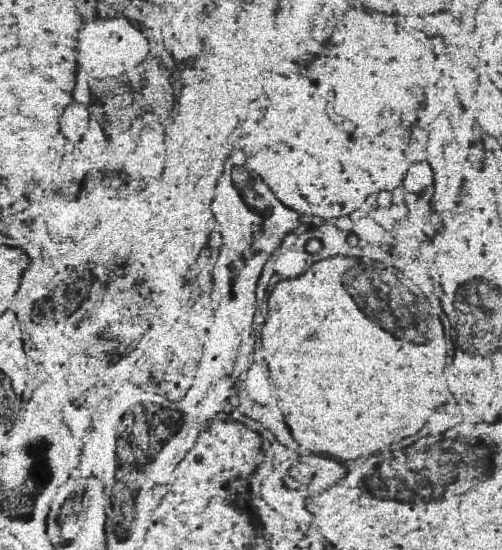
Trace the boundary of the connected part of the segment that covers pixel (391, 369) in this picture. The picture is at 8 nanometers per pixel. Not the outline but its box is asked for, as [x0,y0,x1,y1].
[263,256,449,462]

